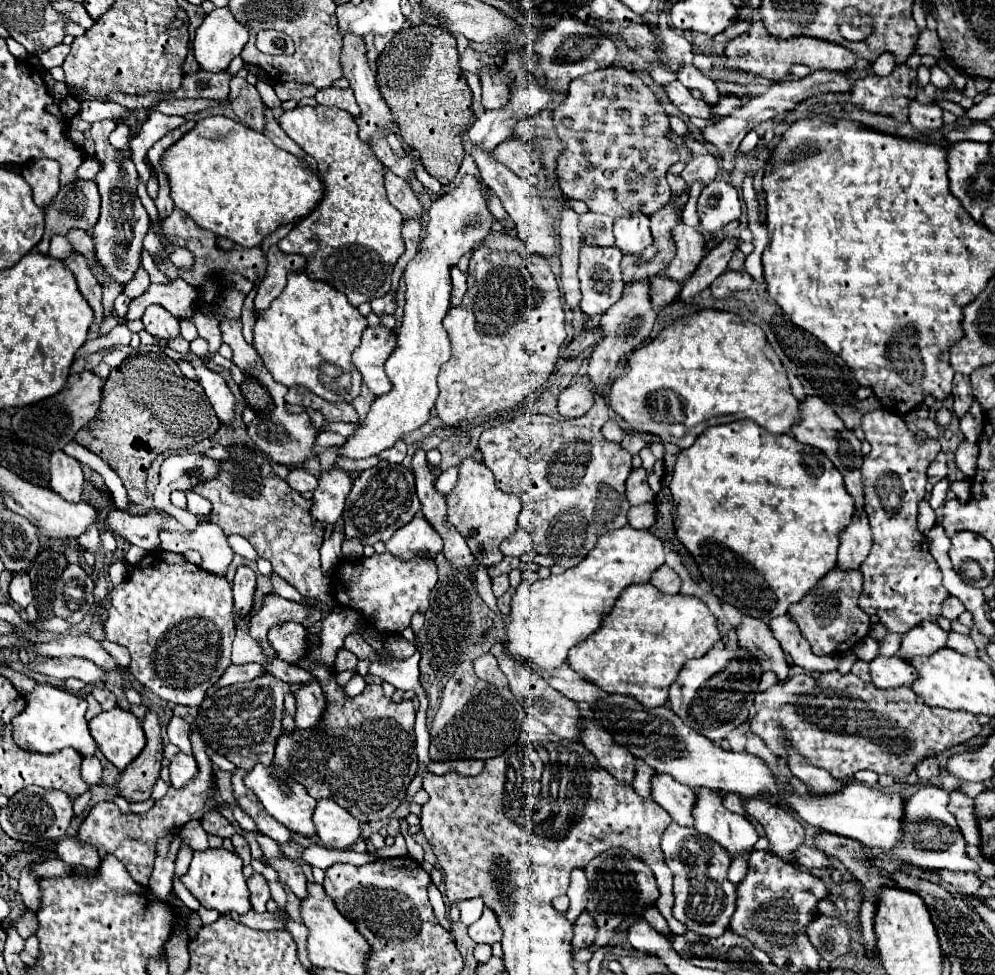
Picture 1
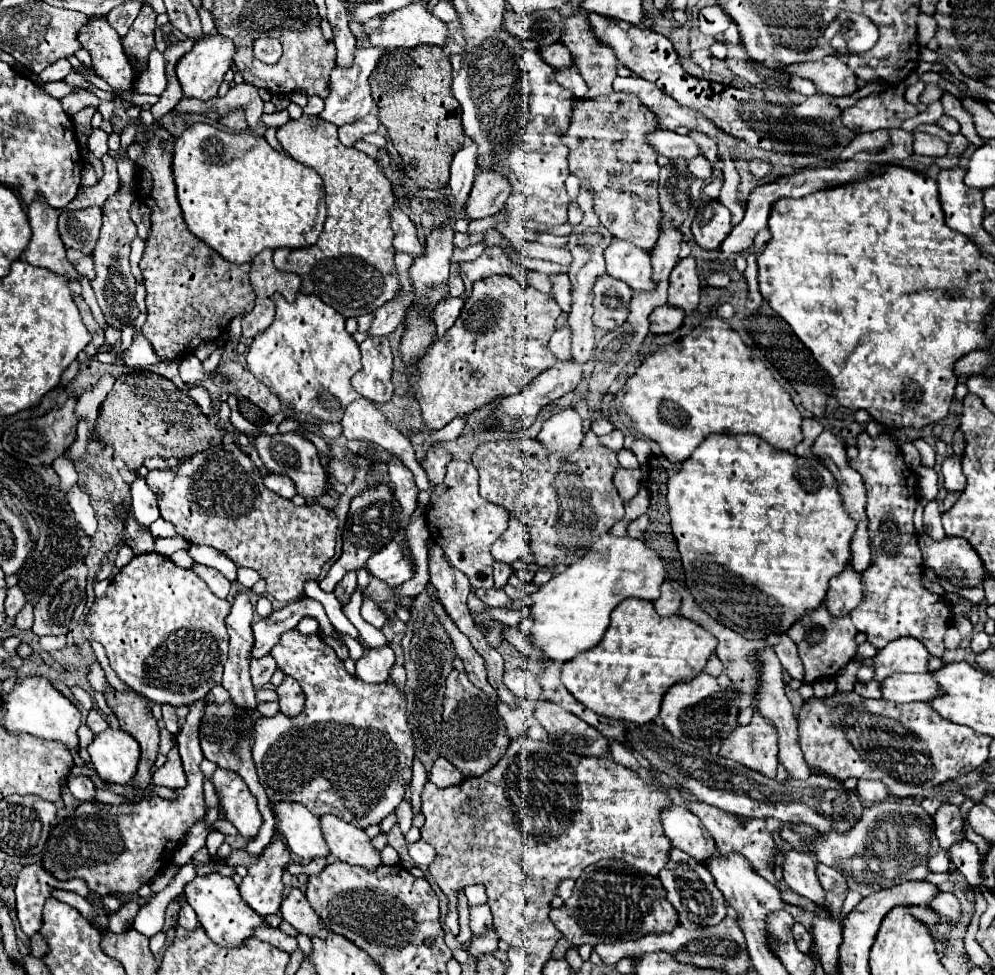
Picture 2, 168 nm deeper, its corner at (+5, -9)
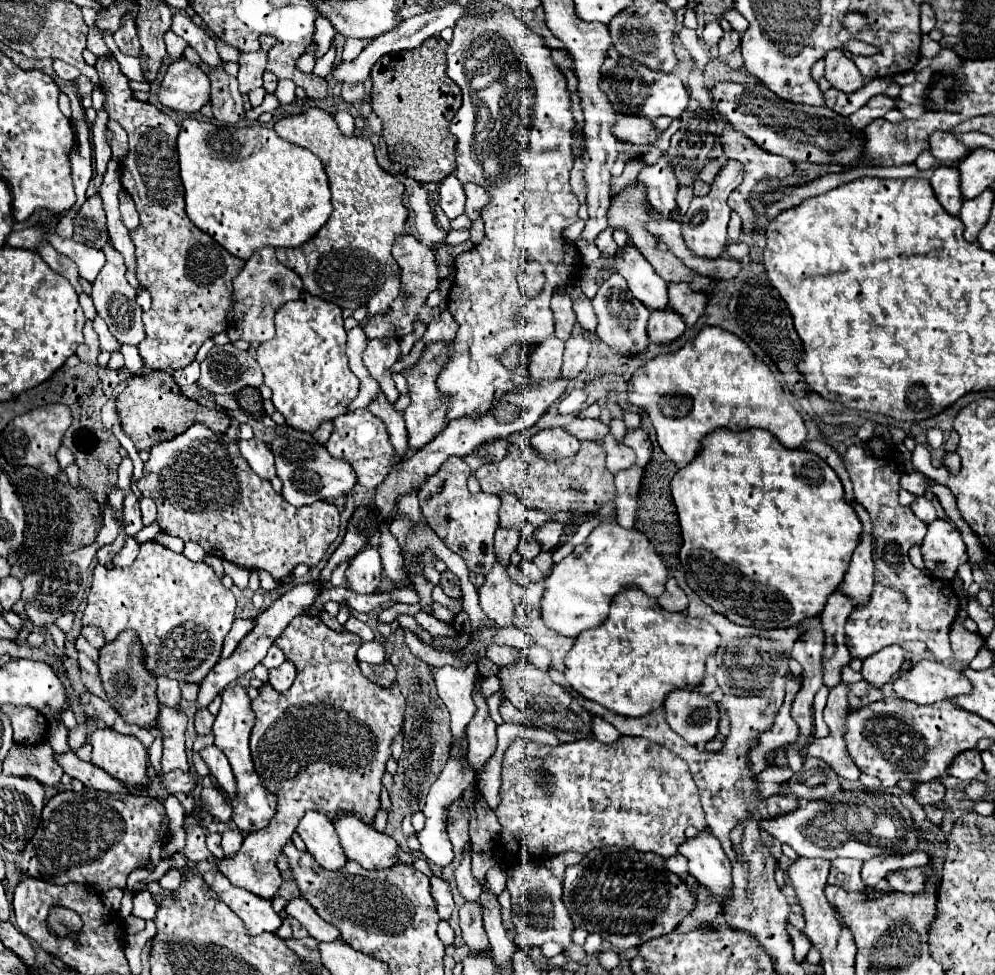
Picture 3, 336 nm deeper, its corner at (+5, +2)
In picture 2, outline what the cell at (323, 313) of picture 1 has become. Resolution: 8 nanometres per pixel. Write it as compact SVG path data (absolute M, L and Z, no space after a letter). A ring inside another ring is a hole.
M299 293L295 303L287 303L277 295L275 321L253 339L247 367L279 397L287 419L321 425L339 423L345 407L361 397L351 385L351 377L361 371L359 357L359 345L345 331L345 317L315 295Z

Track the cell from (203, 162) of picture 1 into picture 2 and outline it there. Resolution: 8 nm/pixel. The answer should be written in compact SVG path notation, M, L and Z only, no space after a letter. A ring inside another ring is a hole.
M193 123L175 141L173 175L189 231L231 263L249 263L263 249L309 247L323 231L323 179L311 167L305 167L287 153L275 151L265 137L251 133L227 133L209 123Z

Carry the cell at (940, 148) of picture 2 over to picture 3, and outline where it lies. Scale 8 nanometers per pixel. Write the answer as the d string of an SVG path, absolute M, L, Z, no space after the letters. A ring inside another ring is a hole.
M941 130L933 132L929 138L929 146L931 154L941 162L955 162L969 154L969 148L961 144L951 132L941 132Z

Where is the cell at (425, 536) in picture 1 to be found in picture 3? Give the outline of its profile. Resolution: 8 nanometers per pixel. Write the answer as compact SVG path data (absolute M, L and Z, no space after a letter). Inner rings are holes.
M379 544L367 546L349 562L347 580L351 590L361 594L377 592L377 586L381 584L383 578L383 562L379 550L381 550Z

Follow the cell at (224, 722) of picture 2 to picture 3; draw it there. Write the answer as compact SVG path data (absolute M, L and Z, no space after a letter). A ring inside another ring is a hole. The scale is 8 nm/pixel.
M207 708L197 710L197 714L195 714L195 730L197 730L197 734L199 736L207 736L211 732L213 720L215 720L215 716Z

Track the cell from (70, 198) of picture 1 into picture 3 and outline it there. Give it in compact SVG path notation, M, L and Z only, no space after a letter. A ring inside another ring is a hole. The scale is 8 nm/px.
M99 194L85 200L81 210L77 212L75 220L75 234L73 240L87 244L91 248L103 248L107 242L107 222L105 222L105 210L103 200Z

